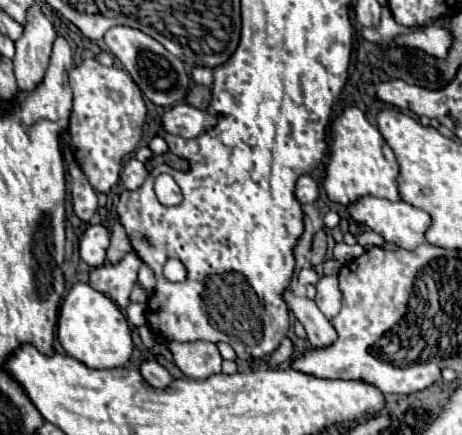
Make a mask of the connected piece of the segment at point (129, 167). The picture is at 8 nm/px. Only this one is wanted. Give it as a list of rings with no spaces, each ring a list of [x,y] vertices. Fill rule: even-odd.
[[[130,158],[130,160],[124,164],[122,172],[120,172],[120,180],[122,180],[122,186],[124,186],[126,190],[138,188],[138,186],[146,180],[146,176],[148,176],[146,166],[144,166],[142,162],[138,162],[136,158]]]

